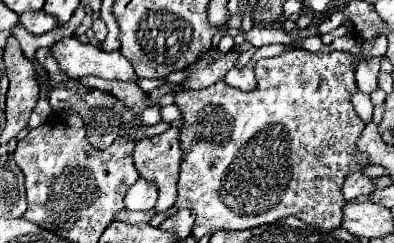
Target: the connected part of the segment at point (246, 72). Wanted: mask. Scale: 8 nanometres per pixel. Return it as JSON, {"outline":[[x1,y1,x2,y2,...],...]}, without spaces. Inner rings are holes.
{"outline":[[259,48,253,55,251,60,243,66,243,68,231,68,227,74,225,74,225,82,233,88,239,88,243,92,251,92,253,88,257,88,257,80,255,80,255,64,261,59,268,57,269,51,265,48]]}

